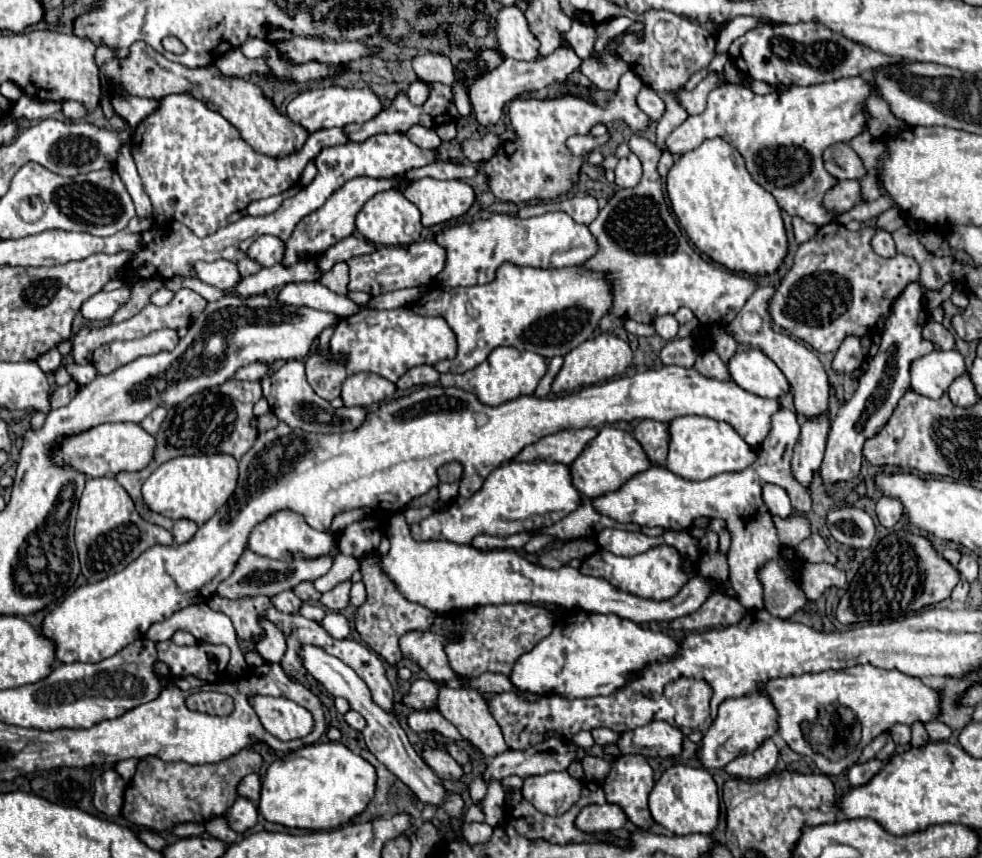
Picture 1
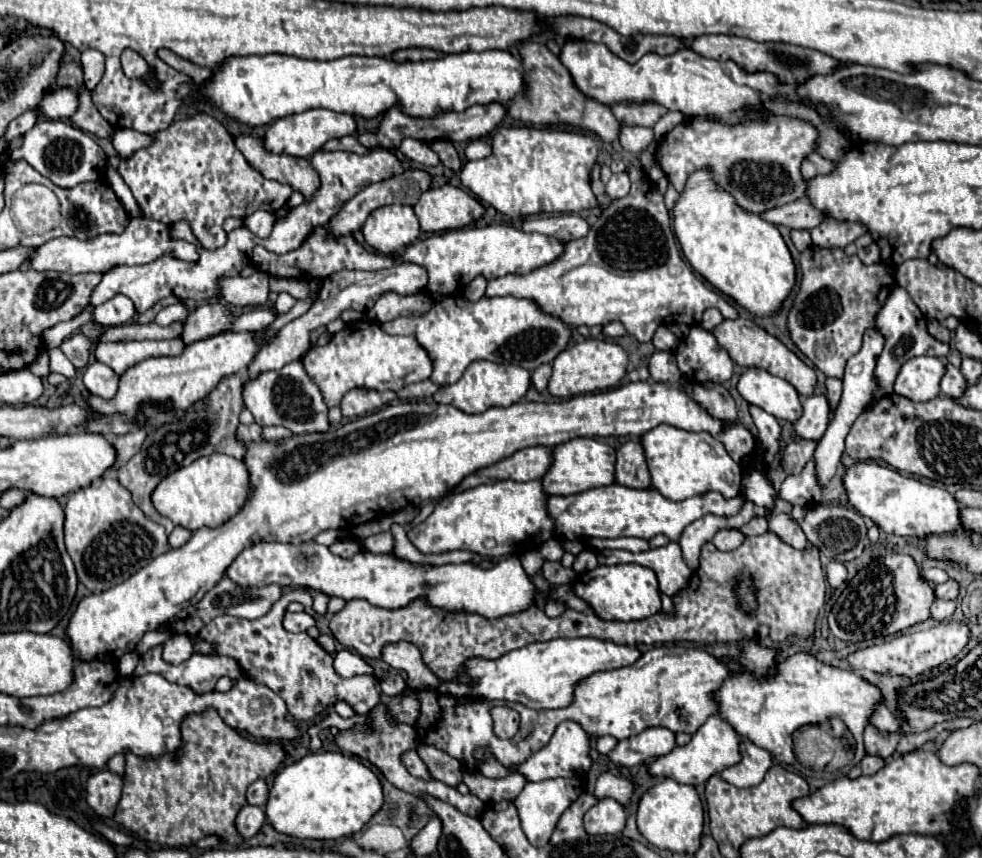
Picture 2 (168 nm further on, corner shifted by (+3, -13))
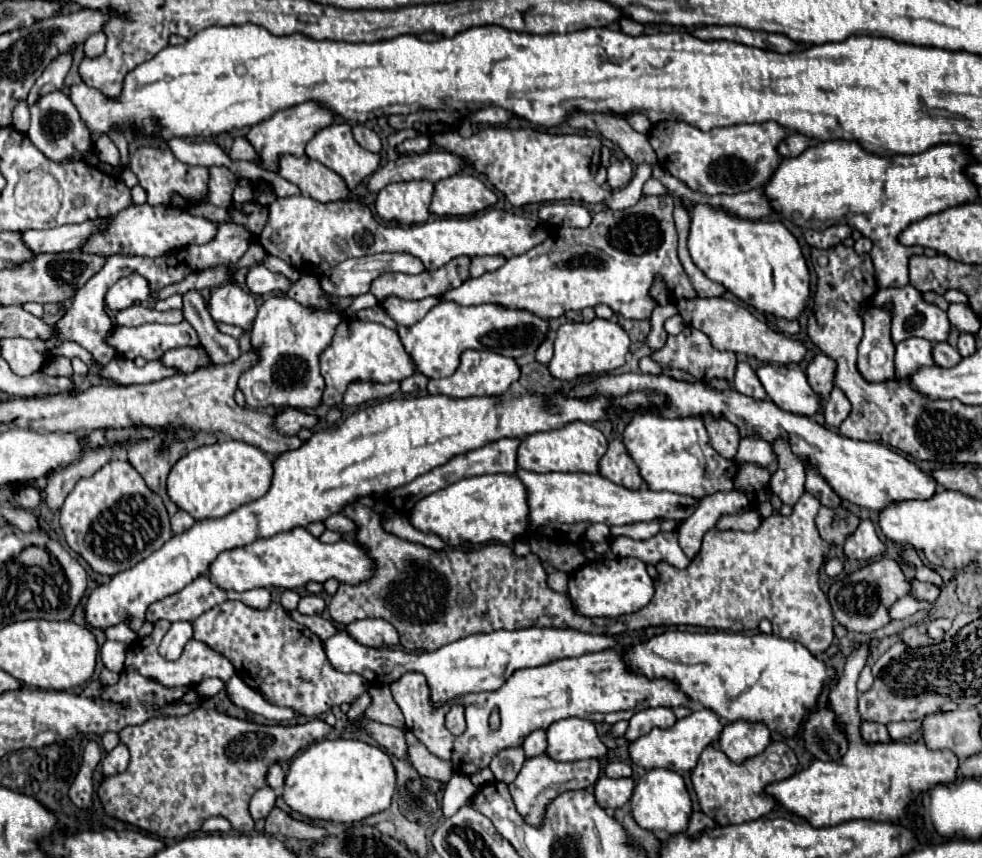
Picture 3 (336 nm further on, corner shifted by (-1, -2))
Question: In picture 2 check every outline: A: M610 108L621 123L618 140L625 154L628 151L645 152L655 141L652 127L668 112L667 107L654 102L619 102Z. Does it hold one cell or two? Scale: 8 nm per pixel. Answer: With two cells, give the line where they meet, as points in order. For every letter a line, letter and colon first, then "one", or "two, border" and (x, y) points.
A: two, border (621, 123), (644, 125), (651, 128)

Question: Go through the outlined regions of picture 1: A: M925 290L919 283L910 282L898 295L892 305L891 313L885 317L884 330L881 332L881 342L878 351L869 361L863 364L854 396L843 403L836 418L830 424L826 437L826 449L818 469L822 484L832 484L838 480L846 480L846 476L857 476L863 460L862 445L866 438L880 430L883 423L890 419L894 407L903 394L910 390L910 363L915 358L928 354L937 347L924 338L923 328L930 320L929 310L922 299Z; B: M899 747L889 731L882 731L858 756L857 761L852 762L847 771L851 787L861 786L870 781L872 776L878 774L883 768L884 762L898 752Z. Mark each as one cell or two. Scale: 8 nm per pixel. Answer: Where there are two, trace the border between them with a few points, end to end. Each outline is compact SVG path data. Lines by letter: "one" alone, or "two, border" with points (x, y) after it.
A: one
B: two, border (856, 761), (863, 762), (875, 757), (883, 762)

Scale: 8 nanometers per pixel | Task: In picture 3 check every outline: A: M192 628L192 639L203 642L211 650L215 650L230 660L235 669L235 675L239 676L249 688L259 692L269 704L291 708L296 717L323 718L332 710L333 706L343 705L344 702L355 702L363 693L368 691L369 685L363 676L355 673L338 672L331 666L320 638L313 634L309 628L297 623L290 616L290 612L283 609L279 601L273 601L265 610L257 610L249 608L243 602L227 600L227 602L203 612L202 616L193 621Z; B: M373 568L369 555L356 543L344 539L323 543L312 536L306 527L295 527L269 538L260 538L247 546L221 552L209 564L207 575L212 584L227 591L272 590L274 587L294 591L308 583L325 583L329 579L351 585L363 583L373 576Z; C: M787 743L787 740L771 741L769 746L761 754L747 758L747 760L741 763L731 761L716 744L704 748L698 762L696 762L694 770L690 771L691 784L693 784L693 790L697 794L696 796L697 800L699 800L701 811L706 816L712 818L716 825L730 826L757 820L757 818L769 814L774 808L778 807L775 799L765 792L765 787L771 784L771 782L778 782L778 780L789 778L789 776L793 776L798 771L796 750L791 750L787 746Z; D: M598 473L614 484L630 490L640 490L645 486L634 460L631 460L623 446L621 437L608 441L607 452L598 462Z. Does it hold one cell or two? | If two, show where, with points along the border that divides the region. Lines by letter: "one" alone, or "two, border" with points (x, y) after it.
A: one
B: one
C: one
D: one

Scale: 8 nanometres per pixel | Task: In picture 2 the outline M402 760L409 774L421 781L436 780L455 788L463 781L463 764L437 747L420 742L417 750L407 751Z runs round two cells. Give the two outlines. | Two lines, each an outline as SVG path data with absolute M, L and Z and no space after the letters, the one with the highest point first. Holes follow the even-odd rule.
M420 742L420 745L417 746L417 754L427 764L432 780L440 781L455 788L462 783L463 764L459 763L457 759L451 758L451 755L448 755L446 751Z
M417 750L407 751L403 754L402 760L410 775L421 781L432 781L427 764L423 762L423 759L420 759Z

